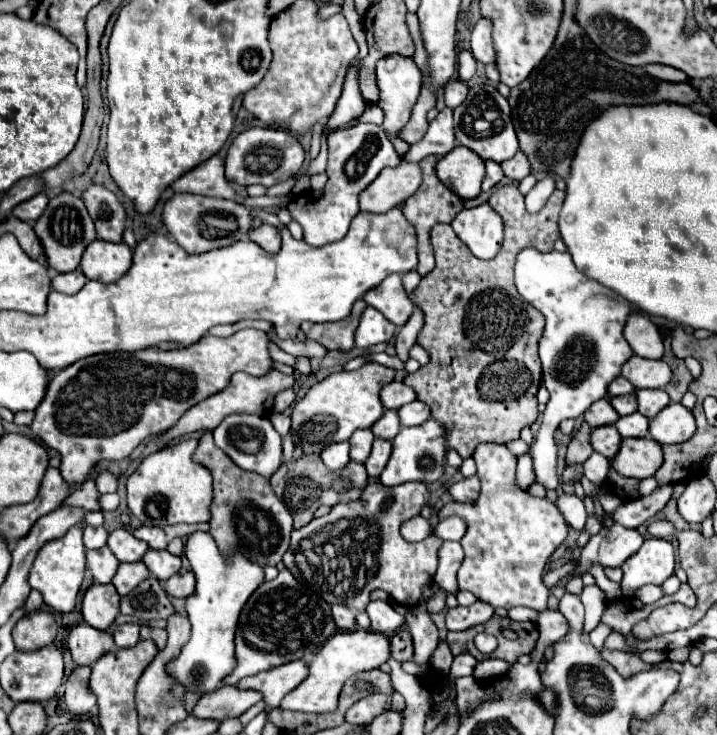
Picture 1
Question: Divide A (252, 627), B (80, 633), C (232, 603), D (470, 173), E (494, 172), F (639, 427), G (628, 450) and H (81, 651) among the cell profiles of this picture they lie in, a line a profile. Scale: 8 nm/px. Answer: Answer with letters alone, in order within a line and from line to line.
A
B H
C
D
E
F
G

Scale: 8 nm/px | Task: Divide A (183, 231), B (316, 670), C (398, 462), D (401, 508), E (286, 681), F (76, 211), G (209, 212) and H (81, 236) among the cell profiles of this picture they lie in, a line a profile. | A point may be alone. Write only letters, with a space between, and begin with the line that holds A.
A G
B
C
D
E
F H

